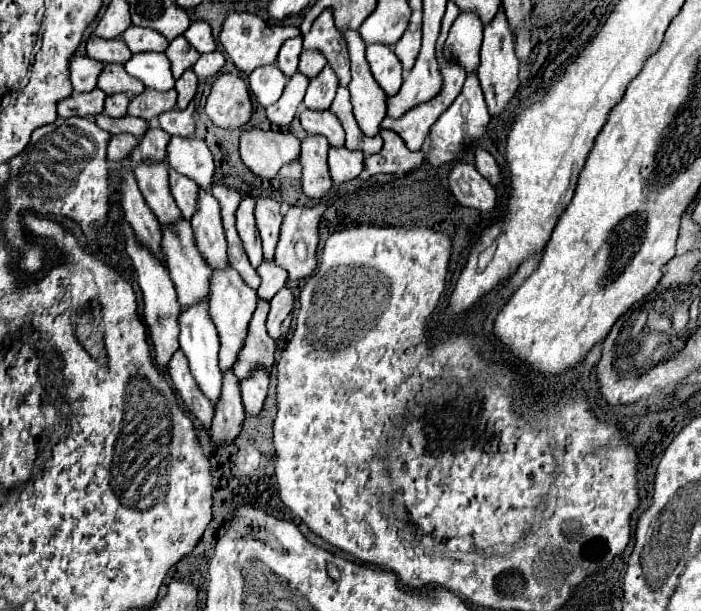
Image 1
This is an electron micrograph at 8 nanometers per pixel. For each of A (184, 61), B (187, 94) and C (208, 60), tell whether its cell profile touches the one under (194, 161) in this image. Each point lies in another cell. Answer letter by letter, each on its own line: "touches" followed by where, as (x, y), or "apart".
A: apart
B: apart
C: apart

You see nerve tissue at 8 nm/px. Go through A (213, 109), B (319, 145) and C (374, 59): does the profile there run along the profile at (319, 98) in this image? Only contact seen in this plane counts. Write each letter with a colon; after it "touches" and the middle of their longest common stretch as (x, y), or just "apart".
A: apart
B: apart
C: apart

